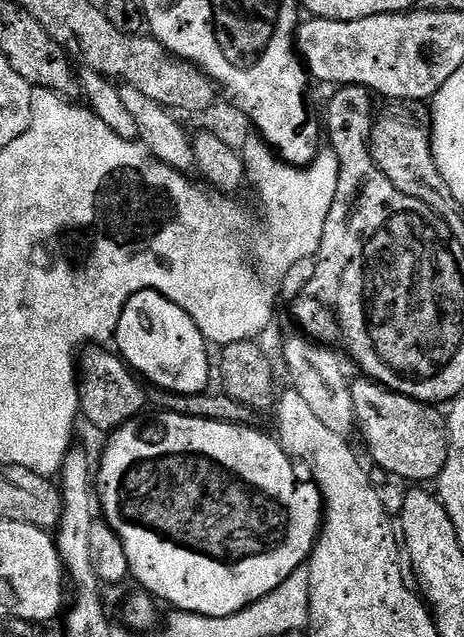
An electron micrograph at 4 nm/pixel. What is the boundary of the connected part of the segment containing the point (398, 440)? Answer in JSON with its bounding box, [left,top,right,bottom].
[352,378,448,482]

